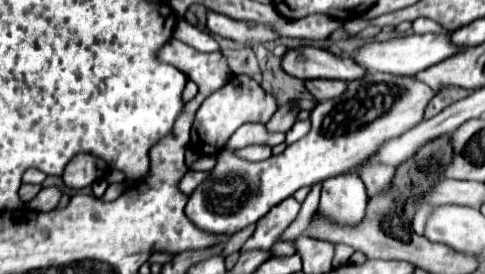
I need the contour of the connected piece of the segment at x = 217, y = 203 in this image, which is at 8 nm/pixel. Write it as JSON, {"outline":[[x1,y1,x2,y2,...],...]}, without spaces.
{"outline":[[368,73,364,79,350,81,344,95,340,95,338,99,322,101,314,107,314,111,310,113,310,121,312,121,310,133,304,139,296,141,294,145,288,145,280,155,272,155,266,161,250,163,244,159,238,159,232,149,220,151,216,157,216,167,212,169,210,177,190,195,188,205,186,205,186,215,192,217,192,223,206,233,234,235,246,225,260,221,274,205,290,197,300,187,304,185,310,187,314,183,326,181,330,177,336,177,356,167,358,163,368,159,378,149,378,145,382,145,386,139,402,135,402,131,408,131,410,127,420,123,422,113,432,97,434,93,430,91,430,87,414,81,412,77,408,79,408,77,398,77,390,73]]}

